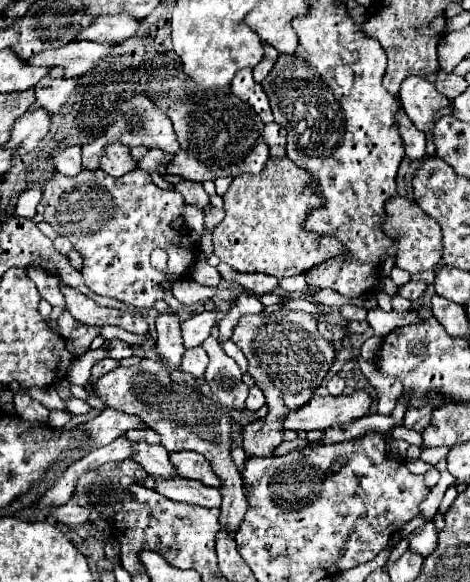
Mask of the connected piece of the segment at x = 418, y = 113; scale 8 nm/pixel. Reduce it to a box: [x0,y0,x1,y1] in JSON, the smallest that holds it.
[398,76,450,156]

